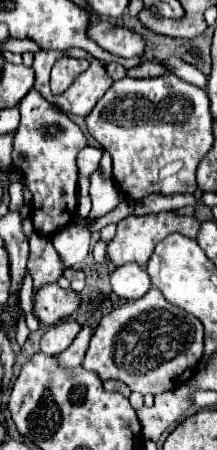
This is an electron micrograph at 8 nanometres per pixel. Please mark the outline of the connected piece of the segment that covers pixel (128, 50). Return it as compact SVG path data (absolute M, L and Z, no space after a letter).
M90 21L86 33L96 45L118 57L130 59L144 51L144 39L138 33L132 33L110 21Z

